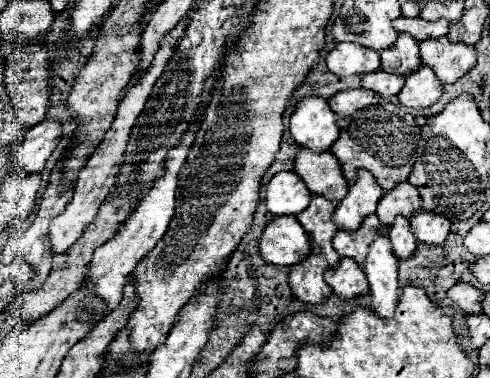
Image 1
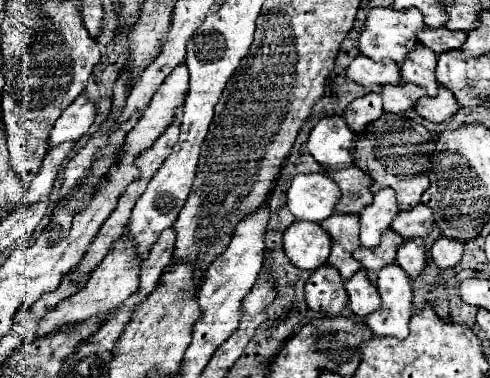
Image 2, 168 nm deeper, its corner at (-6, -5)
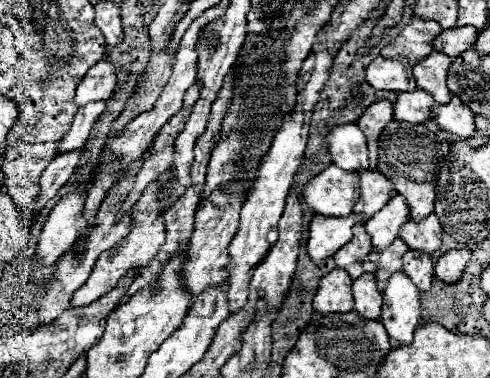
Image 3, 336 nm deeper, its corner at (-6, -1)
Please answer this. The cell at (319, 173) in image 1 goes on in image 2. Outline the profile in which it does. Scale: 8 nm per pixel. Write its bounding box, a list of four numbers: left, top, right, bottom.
[328,167,372,215]

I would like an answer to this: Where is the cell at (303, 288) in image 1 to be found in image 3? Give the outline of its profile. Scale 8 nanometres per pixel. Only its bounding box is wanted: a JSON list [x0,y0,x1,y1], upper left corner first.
[312,267,354,315]

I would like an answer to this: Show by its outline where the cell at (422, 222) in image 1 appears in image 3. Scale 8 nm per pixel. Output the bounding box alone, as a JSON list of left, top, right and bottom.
[434,249,470,283]

